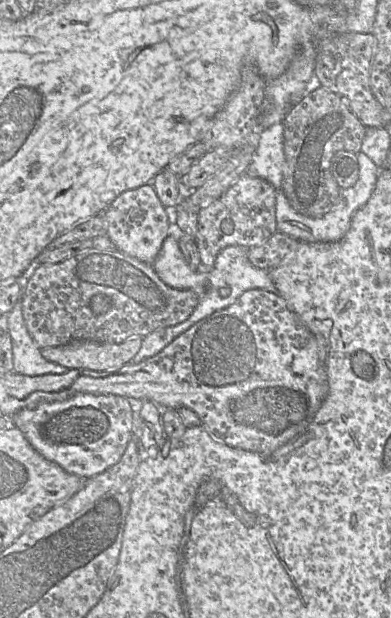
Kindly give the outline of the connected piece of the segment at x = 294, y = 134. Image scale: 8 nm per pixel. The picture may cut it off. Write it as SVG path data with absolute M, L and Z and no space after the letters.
M312 86L304 98L290 109L282 123L286 159L282 191L297 213L311 218L320 218L331 210L340 192L340 187L331 172L333 156L338 151L355 154L360 152L366 126L350 110L339 94L322 86Z

